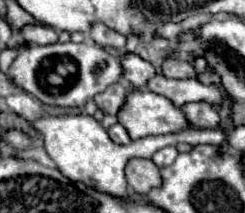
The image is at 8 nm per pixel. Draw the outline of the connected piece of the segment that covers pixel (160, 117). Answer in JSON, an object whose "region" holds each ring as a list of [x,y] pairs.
{"region":[[[127,85],[127,99],[117,113],[117,119],[129,131],[131,139],[179,133],[189,125],[183,111],[169,99],[147,89],[139,91],[131,85]]]}

